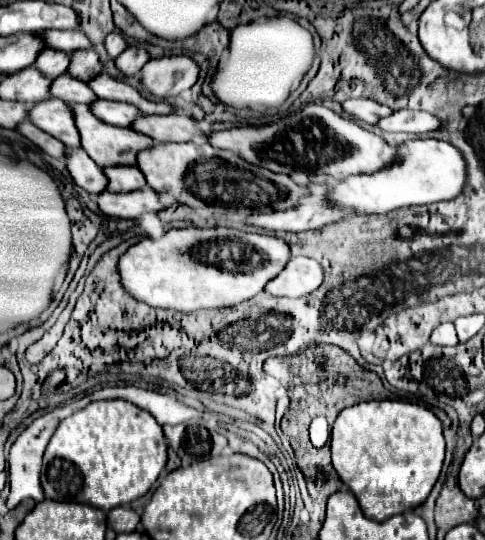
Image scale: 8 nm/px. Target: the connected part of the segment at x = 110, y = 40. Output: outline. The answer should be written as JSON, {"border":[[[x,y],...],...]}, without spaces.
{"border":[[[120,32],[108,34],[108,38],[104,40],[104,46],[106,46],[108,56],[110,56],[110,58],[116,58],[120,52],[126,50],[126,38],[124,38]]]}

